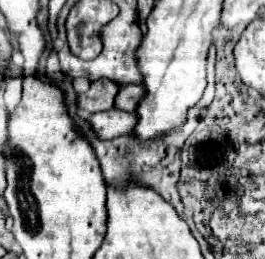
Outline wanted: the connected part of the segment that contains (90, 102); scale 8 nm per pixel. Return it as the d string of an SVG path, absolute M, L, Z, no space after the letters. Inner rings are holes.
M96 80L90 84L88 92L78 94L76 104L82 112L102 112L102 110L110 110L114 108L114 98L118 94L118 86L110 80Z

